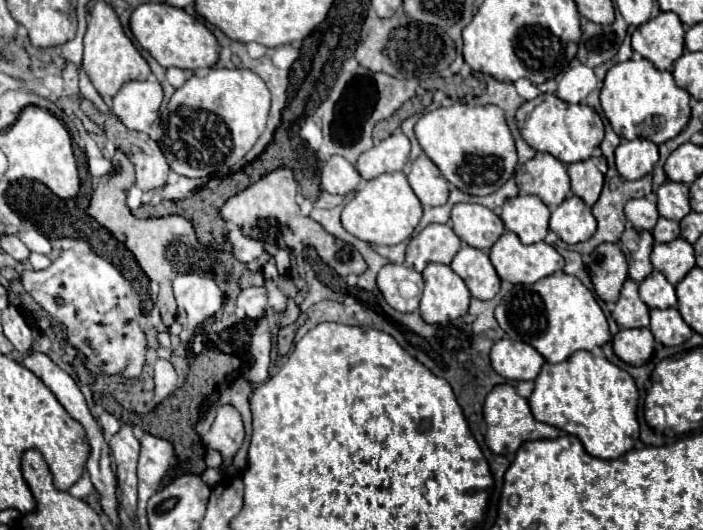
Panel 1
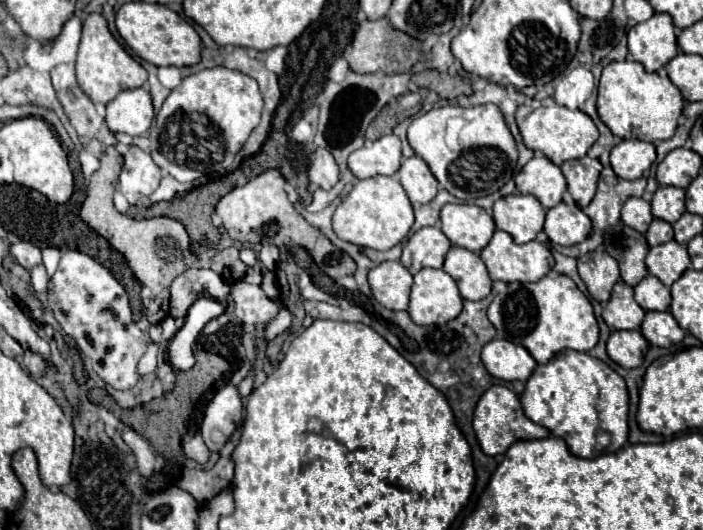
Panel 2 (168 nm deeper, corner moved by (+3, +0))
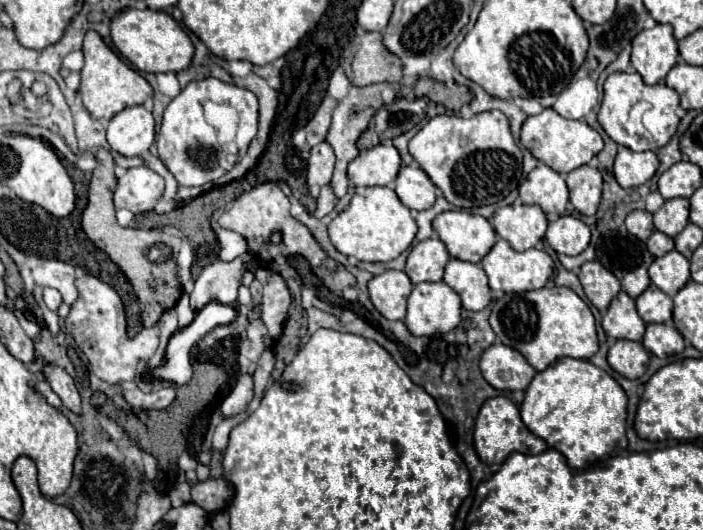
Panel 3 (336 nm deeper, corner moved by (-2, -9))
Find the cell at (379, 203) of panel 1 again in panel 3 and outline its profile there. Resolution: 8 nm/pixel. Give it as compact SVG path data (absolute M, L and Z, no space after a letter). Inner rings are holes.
M394 181L387 186L357 188L349 206L331 220L327 228L329 238L341 254L355 256L361 262L389 262L411 246L417 234L417 224L409 208L397 198L393 185Z

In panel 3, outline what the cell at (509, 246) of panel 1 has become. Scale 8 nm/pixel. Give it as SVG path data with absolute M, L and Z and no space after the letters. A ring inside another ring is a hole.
M499 240L491 252L481 260L481 266L489 278L491 290L503 290L503 292L529 292L543 288L553 278L553 260L545 250L525 250L515 252L505 240Z

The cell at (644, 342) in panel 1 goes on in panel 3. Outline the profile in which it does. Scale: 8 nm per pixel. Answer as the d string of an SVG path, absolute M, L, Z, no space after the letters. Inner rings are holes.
M617 340L607 354L609 366L625 378L641 378L649 364L649 354L641 342Z

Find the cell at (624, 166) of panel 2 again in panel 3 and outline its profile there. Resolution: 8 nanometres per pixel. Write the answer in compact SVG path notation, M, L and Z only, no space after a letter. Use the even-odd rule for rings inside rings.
M621 148L615 158L615 180L621 188L635 188L645 184L659 168L659 158L655 152L633 152Z

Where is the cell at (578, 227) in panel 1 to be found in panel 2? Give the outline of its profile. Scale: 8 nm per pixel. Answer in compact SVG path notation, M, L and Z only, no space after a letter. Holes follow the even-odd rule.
M560 203L546 213L546 223L544 231L554 245L576 245L582 243L592 229L590 217L578 207L578 205L568 205Z

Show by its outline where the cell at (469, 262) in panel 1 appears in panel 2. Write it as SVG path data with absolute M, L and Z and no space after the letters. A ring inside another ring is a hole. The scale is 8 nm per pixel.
M452 247L446 255L444 271L456 281L464 299L480 301L490 295L492 279L478 253L464 247Z

